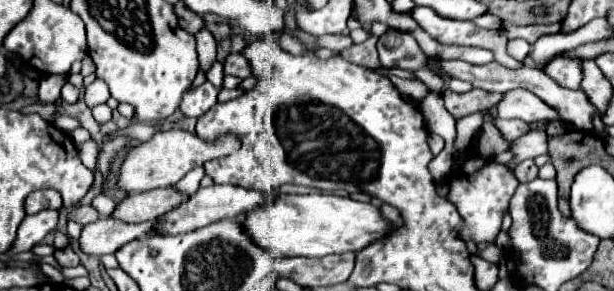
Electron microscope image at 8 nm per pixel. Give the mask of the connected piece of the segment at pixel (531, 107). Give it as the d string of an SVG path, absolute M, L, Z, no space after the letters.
M526 90L506 92L496 110L498 118L520 118L524 122L536 122L536 120L562 122L558 110L546 106L546 102L542 102L538 96Z

